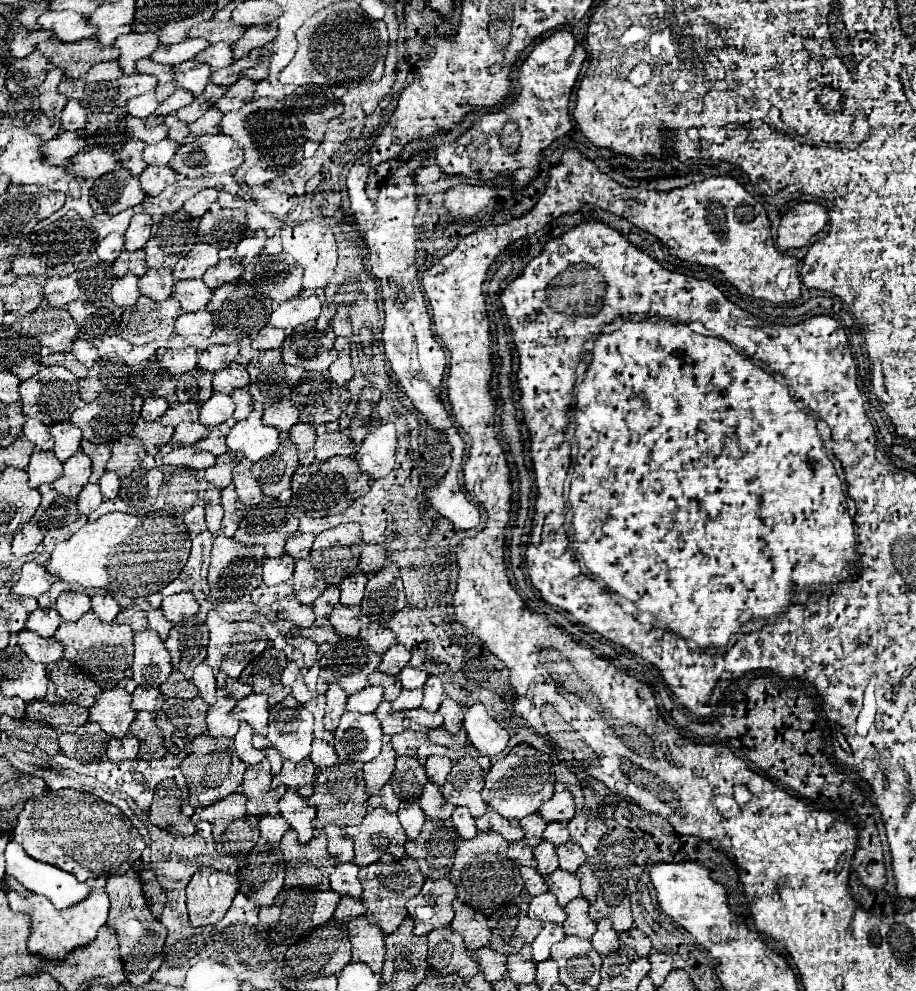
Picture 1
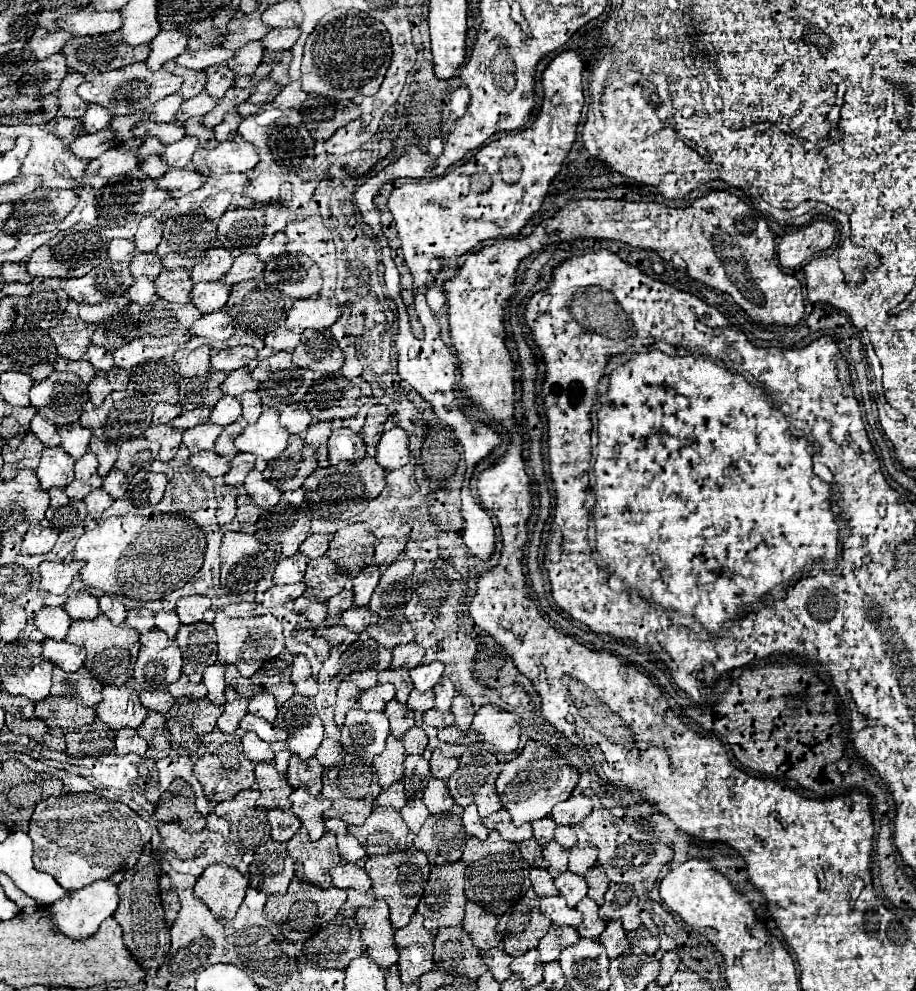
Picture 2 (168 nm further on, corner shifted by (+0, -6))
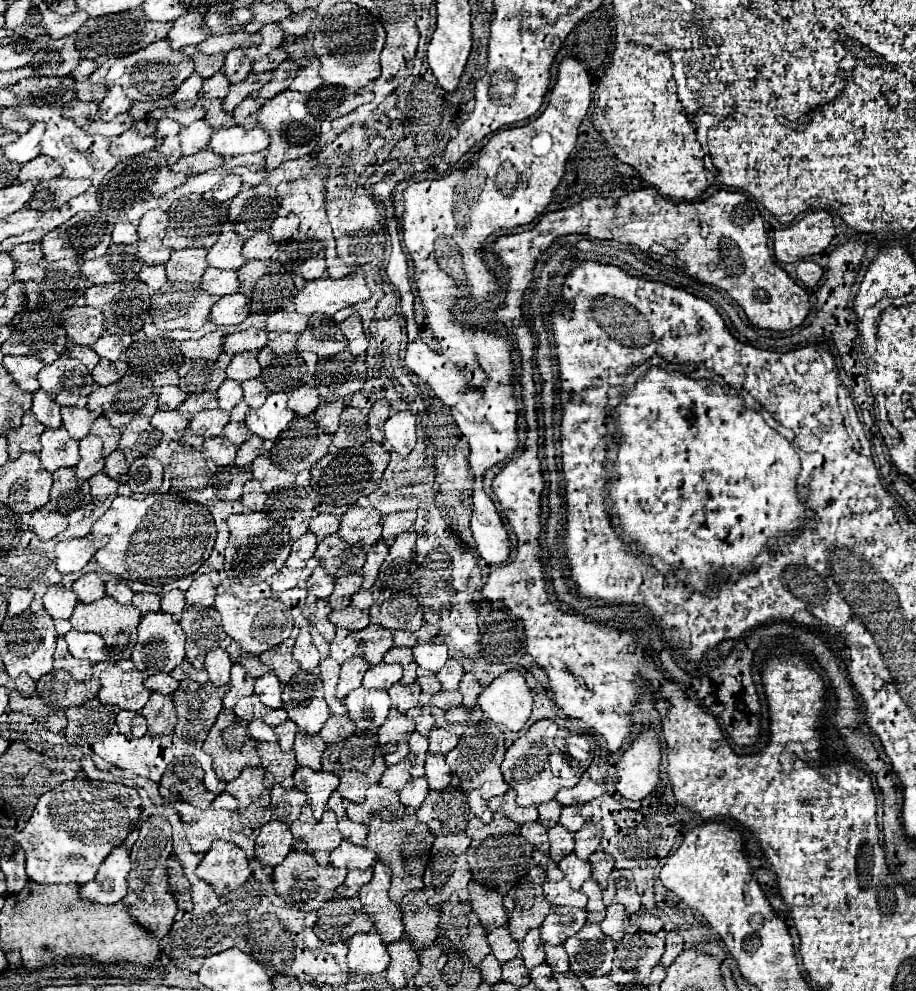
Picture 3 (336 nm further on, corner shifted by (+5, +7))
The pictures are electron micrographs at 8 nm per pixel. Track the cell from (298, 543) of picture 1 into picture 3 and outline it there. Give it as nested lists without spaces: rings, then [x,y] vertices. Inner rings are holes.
[[[318,513],[318,515],[312,517],[312,521],[310,521],[310,531],[312,531],[314,535],[318,535],[320,539],[336,533],[338,527],[340,527],[340,521],[338,521],[338,517],[332,515],[332,513]]]

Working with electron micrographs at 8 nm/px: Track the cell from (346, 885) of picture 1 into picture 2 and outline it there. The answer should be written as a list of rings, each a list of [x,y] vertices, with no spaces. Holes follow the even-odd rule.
[[[339,864],[331,868],[331,878],[333,878],[333,886],[337,888],[353,888],[361,894],[365,894],[371,888],[371,880],[367,872],[355,864]]]

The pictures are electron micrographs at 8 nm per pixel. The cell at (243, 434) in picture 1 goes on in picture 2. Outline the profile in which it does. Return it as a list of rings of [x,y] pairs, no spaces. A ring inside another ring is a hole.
[[[263,408],[263,414],[259,416],[259,422],[253,426],[247,426],[237,438],[237,450],[255,454],[261,460],[273,460],[277,458],[285,446],[289,432],[279,424],[277,420],[279,410],[277,408]]]

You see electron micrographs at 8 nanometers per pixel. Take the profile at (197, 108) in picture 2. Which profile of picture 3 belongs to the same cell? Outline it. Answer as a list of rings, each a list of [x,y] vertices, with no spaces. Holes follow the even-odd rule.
[[[218,71],[214,77],[206,79],[206,83],[198,95],[206,97],[206,99],[222,99],[222,97],[226,97],[228,87],[230,87],[230,81],[228,81],[226,73]]]

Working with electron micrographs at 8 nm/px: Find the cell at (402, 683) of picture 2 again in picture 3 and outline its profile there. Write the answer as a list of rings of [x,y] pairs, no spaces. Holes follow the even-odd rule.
[[[392,647],[384,656],[385,663],[399,663],[402,665],[404,675],[400,681],[414,683],[416,681],[416,669],[418,667],[414,660],[412,649],[409,647]]]

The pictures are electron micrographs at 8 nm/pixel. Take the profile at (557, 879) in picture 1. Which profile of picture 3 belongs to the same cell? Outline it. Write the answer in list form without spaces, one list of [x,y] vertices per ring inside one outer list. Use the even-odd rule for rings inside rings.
[[[574,853],[566,855],[566,857],[558,863],[558,867],[564,871],[564,875],[566,875],[566,879],[570,881],[572,889],[580,889],[582,883],[584,883],[584,881],[590,877],[590,873],[592,873],[590,863],[578,859]]]

